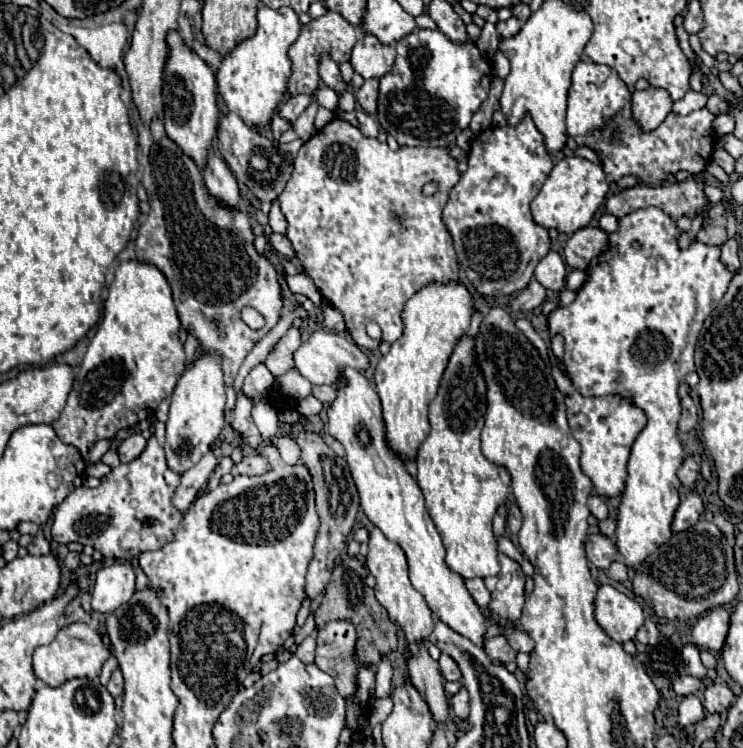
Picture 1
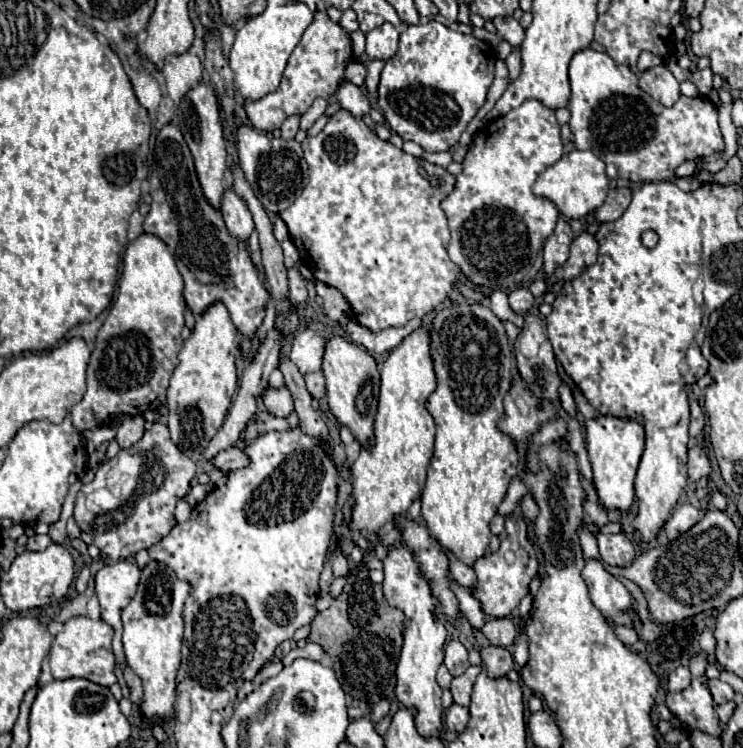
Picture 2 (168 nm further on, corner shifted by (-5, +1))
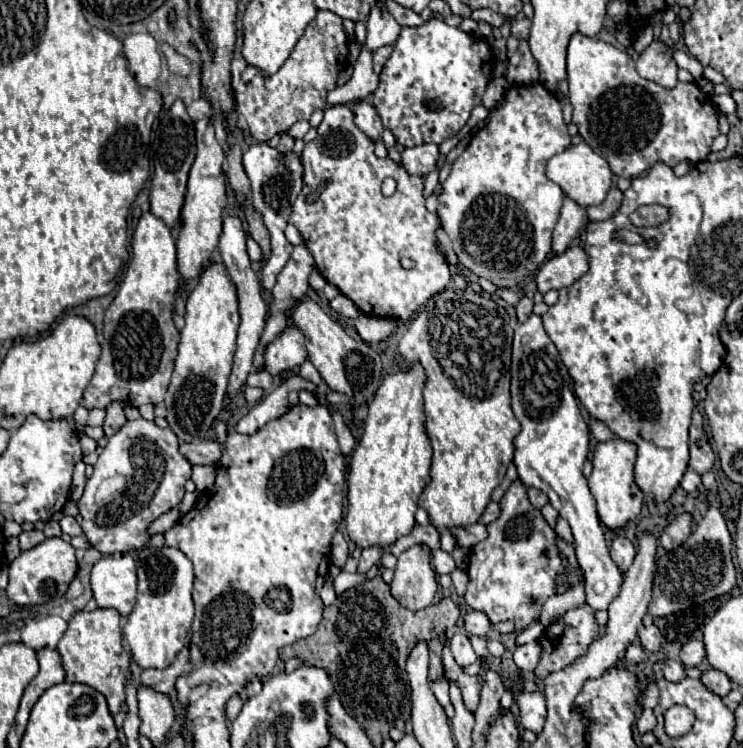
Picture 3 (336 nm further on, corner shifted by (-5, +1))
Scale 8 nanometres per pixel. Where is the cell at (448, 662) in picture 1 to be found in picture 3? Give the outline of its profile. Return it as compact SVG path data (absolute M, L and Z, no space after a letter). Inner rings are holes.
M460 632L454 634L454 636L448 640L448 646L450 646L450 650L452 650L452 654L454 654L454 658L456 658L456 662L458 662L460 666L468 666L468 664L478 662L478 656L474 654L472 644L470 644L470 640L468 640L466 634L460 634Z

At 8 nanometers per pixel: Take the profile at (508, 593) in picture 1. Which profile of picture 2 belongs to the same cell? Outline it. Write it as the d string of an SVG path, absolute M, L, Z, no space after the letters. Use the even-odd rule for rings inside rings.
M508 516L504 532L498 536L500 538L498 552L494 552L486 558L480 558L474 564L476 576L478 576L478 588L472 590L472 594L482 602L484 612L494 618L504 618L504 616L512 614L512 610L526 596L530 580L538 572L538 560L536 560L536 554L532 552L530 542L528 542L526 522L520 522L520 520L524 520L524 518L522 516Z

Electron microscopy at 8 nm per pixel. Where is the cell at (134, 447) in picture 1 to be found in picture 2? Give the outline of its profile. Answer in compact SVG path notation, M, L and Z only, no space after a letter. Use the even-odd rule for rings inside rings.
M126 416L122 426L118 428L116 434L116 442L120 444L120 448L128 450L128 446L134 446L140 438L144 436L144 418L142 416Z

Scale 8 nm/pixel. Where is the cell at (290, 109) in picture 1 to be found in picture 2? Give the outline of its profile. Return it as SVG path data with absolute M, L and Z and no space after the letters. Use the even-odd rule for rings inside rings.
M292 114L292 116L288 116L288 118L284 120L284 124L280 126L284 140L292 140L292 138L296 136L296 132L298 132L298 122L300 122L300 116L298 116L298 114Z

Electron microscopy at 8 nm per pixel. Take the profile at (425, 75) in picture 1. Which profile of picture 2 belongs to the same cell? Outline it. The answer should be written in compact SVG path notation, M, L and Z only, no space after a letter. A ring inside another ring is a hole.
M424 22L408 26L400 34L400 48L394 58L390 58L382 70L378 86L378 106L390 126L402 140L412 140L424 148L424 152L444 152L458 144L460 134L468 122L476 116L478 108L486 102L488 90L494 82L494 48L474 36L450 30L440 22Z

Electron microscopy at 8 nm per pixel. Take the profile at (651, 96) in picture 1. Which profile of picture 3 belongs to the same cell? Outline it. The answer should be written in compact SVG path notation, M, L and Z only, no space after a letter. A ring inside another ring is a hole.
M658 38L652 40L650 46L644 48L644 52L638 56L636 60L636 70L642 78L658 82L664 88L674 88L678 78L678 66L672 58L674 48L666 46L664 42L660 42Z

